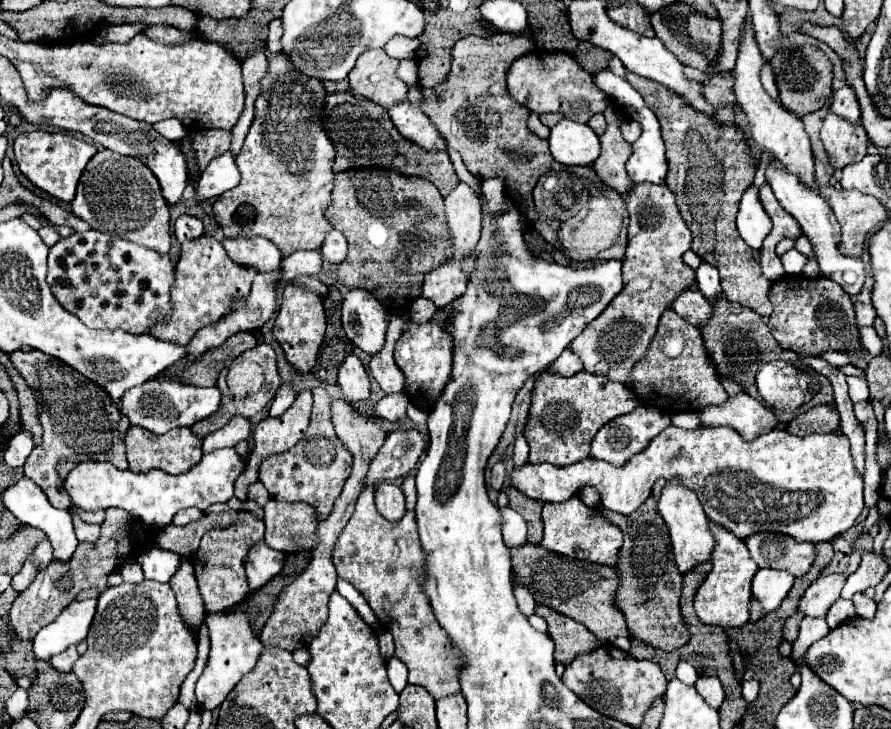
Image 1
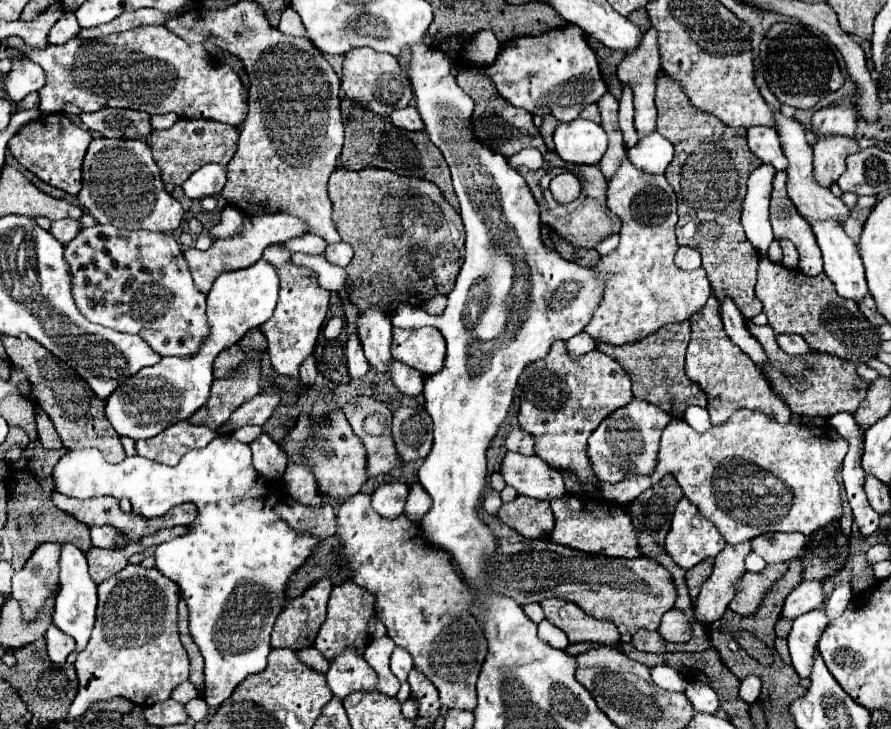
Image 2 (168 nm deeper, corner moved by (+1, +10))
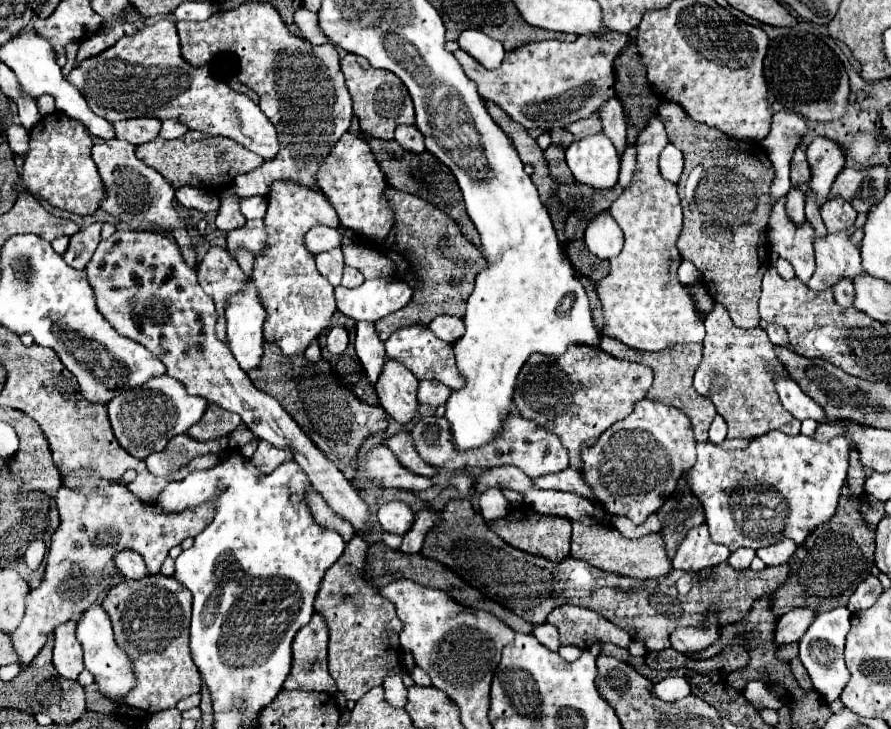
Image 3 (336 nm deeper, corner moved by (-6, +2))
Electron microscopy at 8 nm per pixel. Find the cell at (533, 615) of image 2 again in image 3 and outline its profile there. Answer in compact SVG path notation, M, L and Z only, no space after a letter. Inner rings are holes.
M540 623L534 627L534 637L548 649L554 649L558 651L560 647L560 641L558 641L558 629L550 623Z

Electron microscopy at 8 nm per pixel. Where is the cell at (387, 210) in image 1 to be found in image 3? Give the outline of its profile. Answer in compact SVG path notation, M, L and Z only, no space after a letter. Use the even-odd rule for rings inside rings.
M386 187L384 197L394 211L394 225L384 241L374 241L358 235L358 243L378 249L394 265L394 275L412 287L412 299L406 307L376 321L376 333L382 341L390 337L400 327L406 325L428 325L436 315L456 315L464 317L466 299L474 289L474 277L484 269L484 259L480 251L462 235L452 217L426 199L414 197L410 193Z

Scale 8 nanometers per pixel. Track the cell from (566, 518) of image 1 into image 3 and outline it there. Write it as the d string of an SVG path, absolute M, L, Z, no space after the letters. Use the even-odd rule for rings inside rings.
M572 521L572 547L570 547L570 557L582 559L594 567L600 567L602 571L610 573L620 573L620 575L630 575L636 579L656 579L662 577L672 569L670 559L666 557L662 537L658 533L644 535L640 539L626 539L612 523L580 523Z

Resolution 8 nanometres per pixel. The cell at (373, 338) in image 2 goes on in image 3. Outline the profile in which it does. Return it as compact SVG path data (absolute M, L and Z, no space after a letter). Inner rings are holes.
M386 357L384 369L376 383L376 393L382 407L398 423L408 423L416 415L416 385L418 379L400 361Z

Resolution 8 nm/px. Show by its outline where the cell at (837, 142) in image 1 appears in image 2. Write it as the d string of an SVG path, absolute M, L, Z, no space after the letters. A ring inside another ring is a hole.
M823 137L813 145L813 177L819 185L831 187L845 171L845 159L859 147L851 137Z

